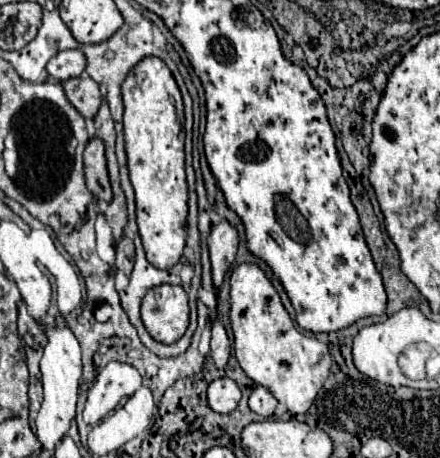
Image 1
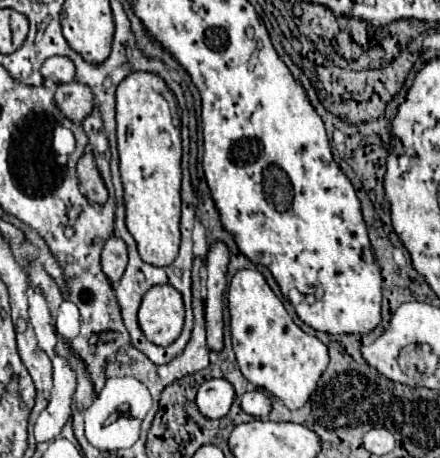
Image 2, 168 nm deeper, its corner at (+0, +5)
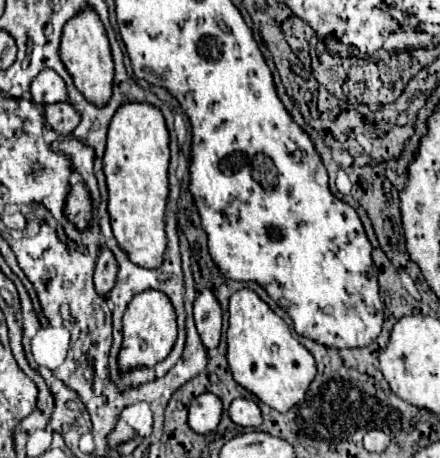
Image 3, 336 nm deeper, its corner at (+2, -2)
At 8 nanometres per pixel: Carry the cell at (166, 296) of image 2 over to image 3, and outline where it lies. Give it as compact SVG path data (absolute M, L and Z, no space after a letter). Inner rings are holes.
M144 290L136 294L124 312L122 320L122 348L118 352L118 368L120 372L128 372L134 368L146 368L162 362L174 342L176 342L176 312L168 296L160 290Z

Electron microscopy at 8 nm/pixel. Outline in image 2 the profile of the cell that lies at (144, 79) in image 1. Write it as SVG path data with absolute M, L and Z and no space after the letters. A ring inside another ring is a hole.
M152 71L130 73L116 91L116 123L120 175L124 183L126 227L138 243L142 261L166 267L172 265L180 249L180 183L182 183L182 139L172 121L172 91L166 81Z

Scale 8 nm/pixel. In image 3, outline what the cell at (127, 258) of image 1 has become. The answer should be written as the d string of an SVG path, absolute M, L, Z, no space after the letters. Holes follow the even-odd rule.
M102 248L96 260L96 270L94 270L94 286L100 296L108 296L108 292L116 284L116 274L118 274L118 264L108 248Z

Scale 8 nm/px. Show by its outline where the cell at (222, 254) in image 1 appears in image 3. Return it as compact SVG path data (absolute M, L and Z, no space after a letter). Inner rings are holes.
M202 290L194 300L194 322L204 346L208 350L216 348L222 330L222 310L212 290Z

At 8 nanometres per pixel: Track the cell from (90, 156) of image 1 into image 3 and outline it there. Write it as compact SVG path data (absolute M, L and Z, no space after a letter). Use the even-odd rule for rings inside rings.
M74 182L68 192L68 200L64 202L64 214L76 226L76 230L86 230L92 216L92 202L84 182Z

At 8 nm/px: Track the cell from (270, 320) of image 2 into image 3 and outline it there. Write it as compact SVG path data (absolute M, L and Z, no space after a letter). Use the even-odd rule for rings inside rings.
M250 288L238 290L230 298L228 364L234 380L240 386L280 412L288 412L292 406L296 406L316 376L314 356L302 344L298 344L286 322L276 316L270 306Z

